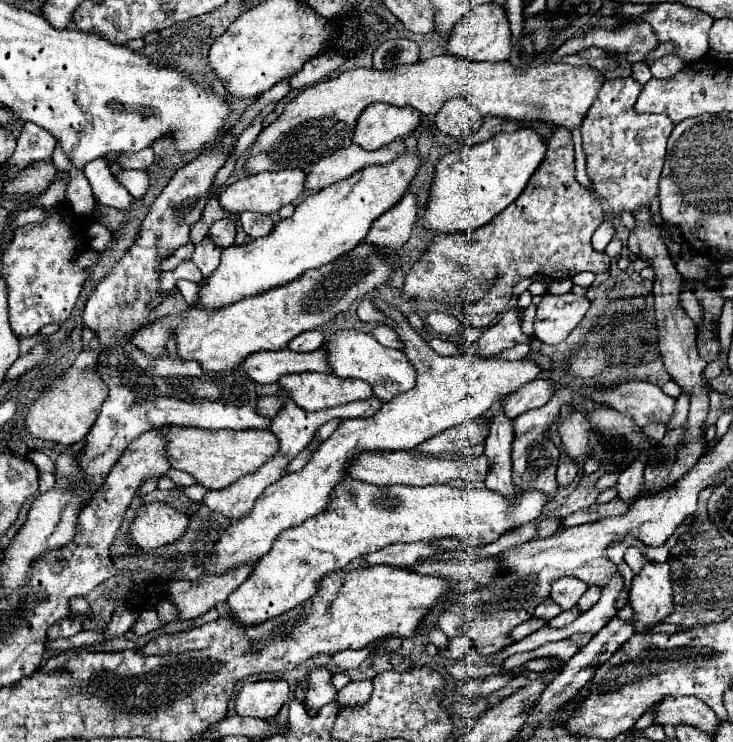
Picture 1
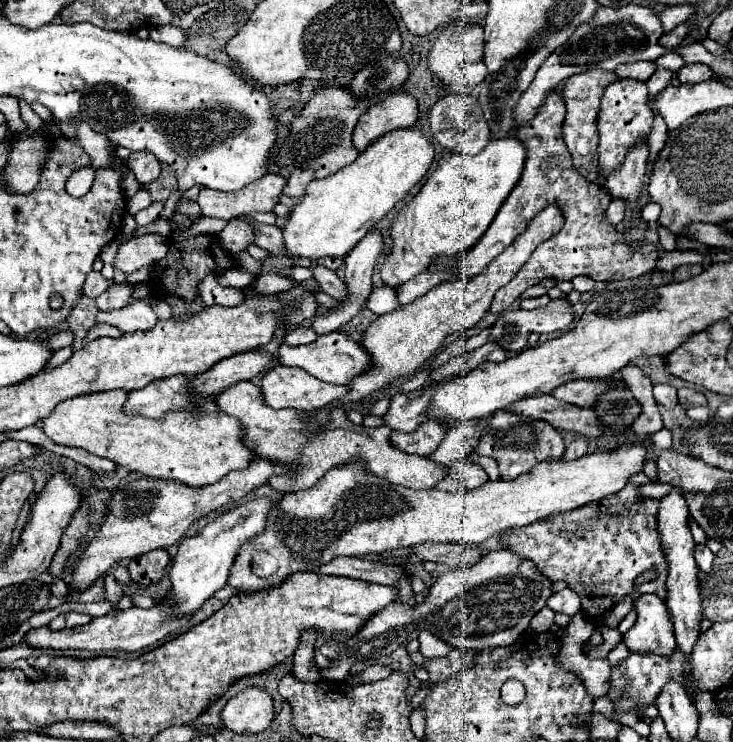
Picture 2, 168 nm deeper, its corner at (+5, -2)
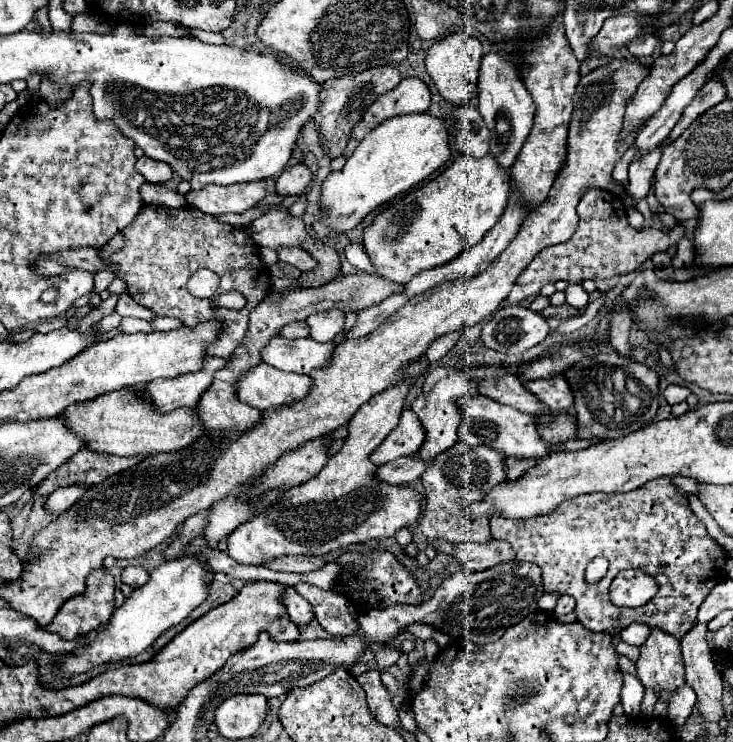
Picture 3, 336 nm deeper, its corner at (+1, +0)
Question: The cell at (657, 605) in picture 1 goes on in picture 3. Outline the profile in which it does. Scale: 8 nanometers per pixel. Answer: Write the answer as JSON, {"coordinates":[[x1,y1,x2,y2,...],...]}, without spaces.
{"coordinates":[[654,628,646,644,640,646,640,660,636,662,636,668,642,684,652,690,662,686,664,690,660,696,668,700,668,692,686,682,680,640]]}

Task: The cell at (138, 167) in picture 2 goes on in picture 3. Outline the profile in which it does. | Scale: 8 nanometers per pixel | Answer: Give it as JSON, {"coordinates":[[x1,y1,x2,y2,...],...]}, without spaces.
{"coordinates":[[148,156,138,158,136,170,138,170,148,182,152,182,152,184,162,184,162,182,166,182,166,180,172,178,172,168,170,168,170,164,152,160,152,158,148,158]]}

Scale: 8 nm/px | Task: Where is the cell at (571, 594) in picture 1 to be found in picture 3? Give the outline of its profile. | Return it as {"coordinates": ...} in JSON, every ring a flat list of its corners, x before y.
{"coordinates":[[560,596,558,604,554,608,554,614,556,616,566,616,566,614,570,614,574,610,574,606,576,606,576,602,574,602,572,596]]}

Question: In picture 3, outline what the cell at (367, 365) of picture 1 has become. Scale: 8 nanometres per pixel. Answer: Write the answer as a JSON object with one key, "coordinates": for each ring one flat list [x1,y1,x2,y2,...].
{"coordinates":[[272,336,266,348,262,348,262,362,282,370,308,374,310,370,324,368,332,360,334,342,320,344,312,338,286,340,282,336]]}

